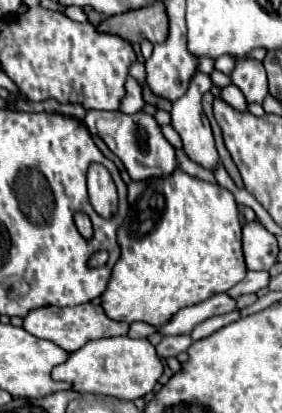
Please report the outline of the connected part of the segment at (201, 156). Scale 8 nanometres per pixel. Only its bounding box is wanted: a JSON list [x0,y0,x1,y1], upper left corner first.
[171,73,221,171]

